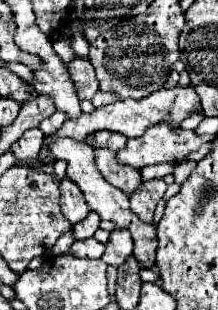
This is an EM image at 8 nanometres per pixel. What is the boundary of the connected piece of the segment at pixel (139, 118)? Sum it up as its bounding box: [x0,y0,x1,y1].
[38,87,200,165]

